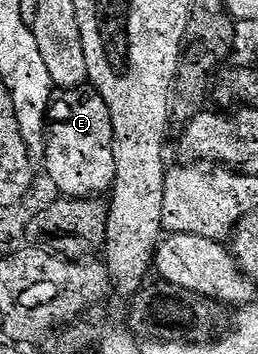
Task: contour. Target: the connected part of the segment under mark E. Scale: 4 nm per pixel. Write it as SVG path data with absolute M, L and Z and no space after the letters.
M93 86L55 91L45 132L44 172L56 182L63 197L98 198L113 189L116 158L112 118L104 98Z

